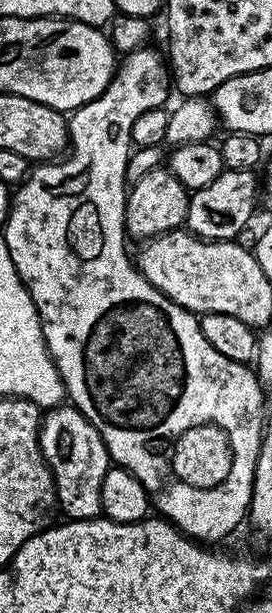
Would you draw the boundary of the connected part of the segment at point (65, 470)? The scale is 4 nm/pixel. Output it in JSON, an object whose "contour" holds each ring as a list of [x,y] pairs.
{"contour":[[[63,403],[42,413],[42,425],[38,428],[38,442],[46,460],[46,466],[50,469],[50,474],[54,476],[58,496],[57,508],[61,512],[63,509],[66,512],[65,516],[72,521],[90,521],[93,517],[101,517],[100,487],[104,483],[104,475],[112,468],[112,462],[100,431],[96,431],[96,427],[92,427],[89,419],[73,405]]]}

